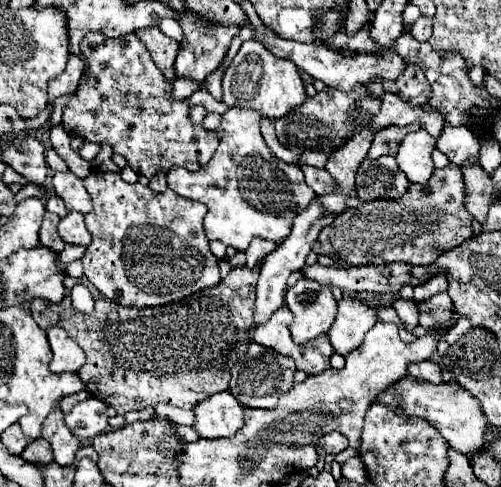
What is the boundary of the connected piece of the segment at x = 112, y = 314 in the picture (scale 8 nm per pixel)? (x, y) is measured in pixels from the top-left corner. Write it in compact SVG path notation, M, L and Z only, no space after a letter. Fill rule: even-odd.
M259 263L253 267L253 269L249 269L249 267L235 267L217 287L213 287L213 289L205 289L205 291L199 291L199 293L193 293L193 295L189 295L189 297L185 297L185 299L181 299L181 301L175 301L175 303L169 303L169 305L163 305L163 307L123 307L123 305L119 305L119 303L115 303L115 301L109 301L109 299L105 299L91 283L89 283L89 279L83 275L83 277L79 277L79 279L71 279L71 277L65 277L65 297L63 297L63 301L61 303L45 303L45 301L33 301L31 303L31 315L33 315L33 319L37 321L37 325L41 327L41 329L49 329L51 325L59 325L59 327L63 327L65 331L67 331L67 335L69 337L73 337L77 343L79 343L79 347L85 351L85 355L87 355L87 361L85 361L85 365L77 371L77 375L79 375L79 379L85 383L85 389L93 395L93 397L97 397L97 399L101 399L105 405L109 405L109 407L113 407L119 415L125 415L127 411L137 411L137 409L141 409L141 407L145 407L145 405L157 405L157 403L169 403L169 405L175 405L175 407L181 407L181 409L193 409L201 399L205 399L205 397L209 397L209 395L215 395L215 393L221 393L221 391L227 391L227 387L229 387L229 363L233 363L235 359L239 359L243 353L245 353L245 347L249 345L249 327L251 327L251 323L253 323L253 303L255 303L255 285L257 285L257 275L259 275ZM77 283L81 283L81 285L87 285L89 287L89 291L91 291L91 295L93 295L93 299L95 299L95 309L91 311L91 313L81 313L81 311L77 311L73 305L71 305L71 287L73 285L77 285Z

